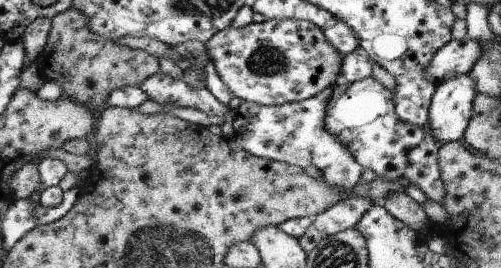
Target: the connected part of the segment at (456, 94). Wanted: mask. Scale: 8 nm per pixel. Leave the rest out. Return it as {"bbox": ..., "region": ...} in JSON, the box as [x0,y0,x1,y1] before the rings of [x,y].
{"bbox":[428,73,475,145],"region":[[[469,73],[435,85],[428,108],[428,133],[438,145],[461,140],[475,95],[475,82]]]}

